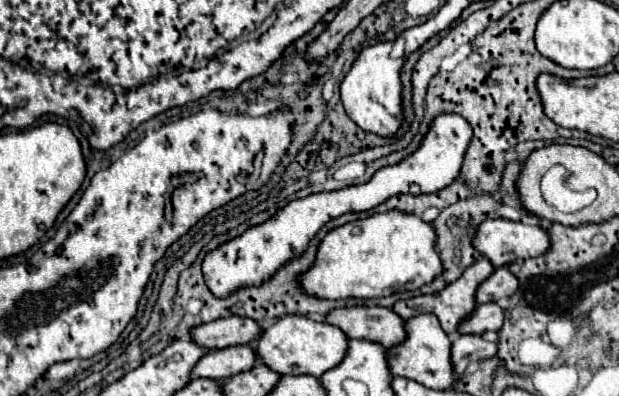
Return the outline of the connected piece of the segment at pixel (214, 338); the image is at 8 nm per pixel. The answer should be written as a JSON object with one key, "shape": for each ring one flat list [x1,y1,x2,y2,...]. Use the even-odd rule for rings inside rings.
{"shape":[[226,317,214,323,202,323,202,327,192,327,190,337,194,343,206,349,224,349,232,345,244,345,258,339,260,327,248,317]]}

